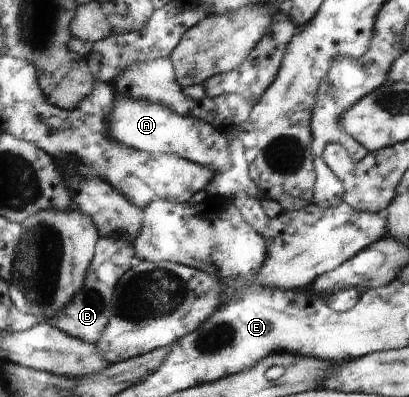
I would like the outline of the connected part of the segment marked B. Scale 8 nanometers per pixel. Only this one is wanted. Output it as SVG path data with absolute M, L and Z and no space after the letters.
M100 237L96 243L94 259L88 265L88 277L84 277L83 287L76 292L76 297L72 297L70 303L64 305L62 313L58 313L49 323L72 337L97 344L102 333L108 329L108 321L114 315L114 285L118 285L120 277L137 262L135 246L132 243L133 241L122 237Z

